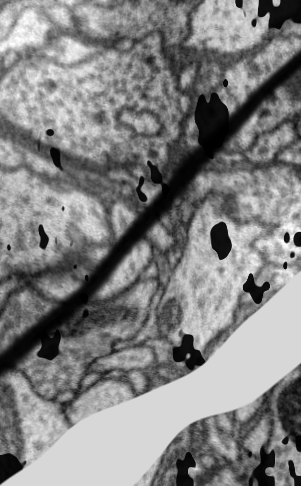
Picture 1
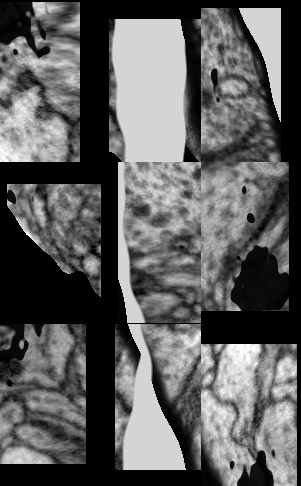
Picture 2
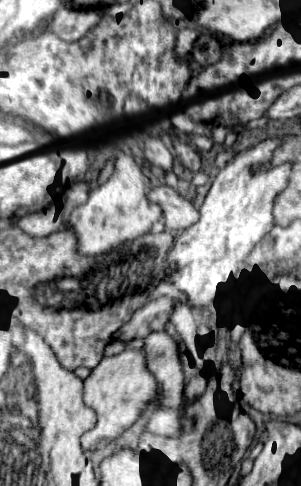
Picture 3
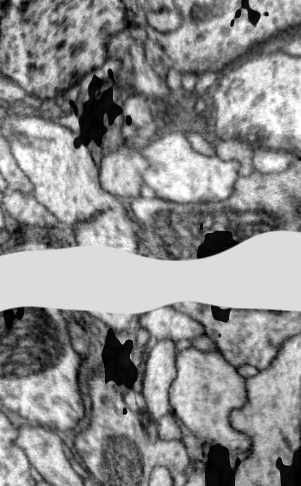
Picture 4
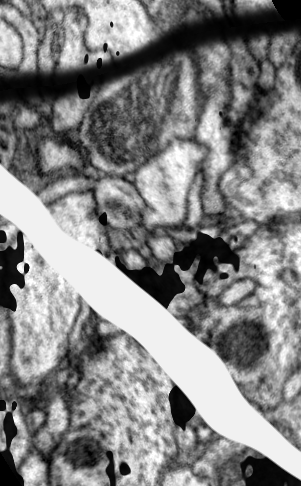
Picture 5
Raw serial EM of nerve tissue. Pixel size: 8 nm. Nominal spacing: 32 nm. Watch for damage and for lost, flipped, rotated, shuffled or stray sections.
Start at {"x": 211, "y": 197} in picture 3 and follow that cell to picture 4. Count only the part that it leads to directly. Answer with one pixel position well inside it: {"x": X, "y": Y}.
{"x": 64, "y": 177}

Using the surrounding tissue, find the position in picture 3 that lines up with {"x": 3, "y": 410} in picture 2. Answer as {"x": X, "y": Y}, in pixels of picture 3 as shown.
{"x": 150, "y": 310}

